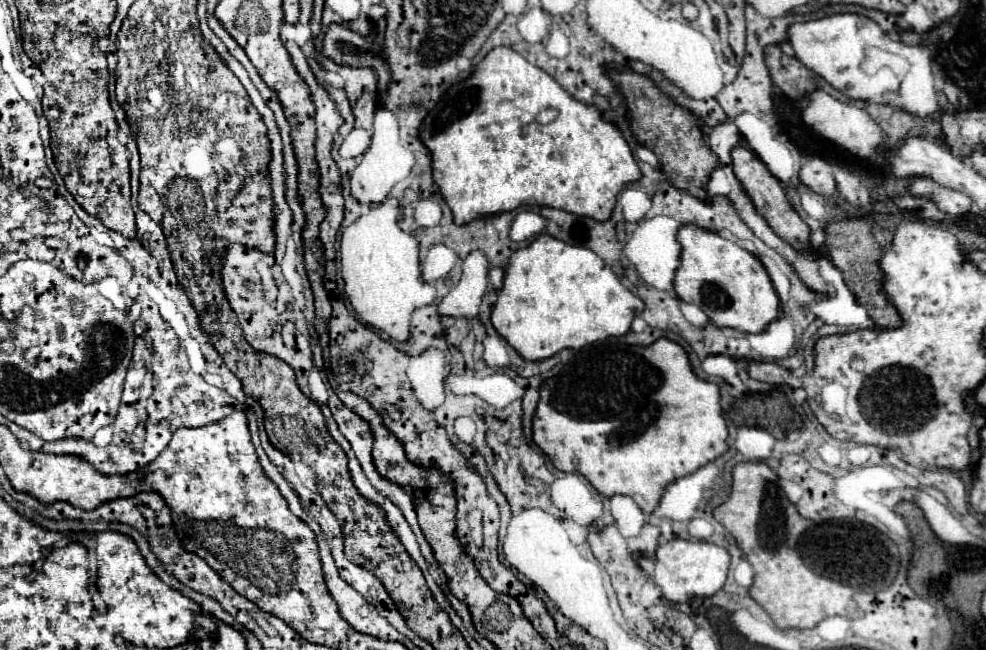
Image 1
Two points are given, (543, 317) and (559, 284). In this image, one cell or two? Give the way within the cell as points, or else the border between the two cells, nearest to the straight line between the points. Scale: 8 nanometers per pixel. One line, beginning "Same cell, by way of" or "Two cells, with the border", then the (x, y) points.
Same cell, by way of (554, 302)

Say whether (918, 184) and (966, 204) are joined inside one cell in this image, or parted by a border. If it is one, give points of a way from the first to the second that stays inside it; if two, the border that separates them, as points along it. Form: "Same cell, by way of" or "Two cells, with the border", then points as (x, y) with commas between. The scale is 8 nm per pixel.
Same cell, by way of (942, 192)

